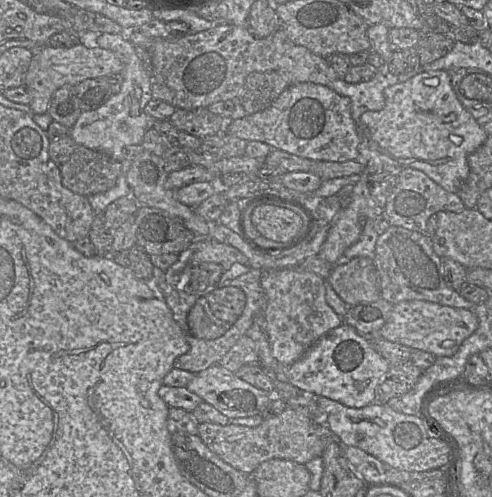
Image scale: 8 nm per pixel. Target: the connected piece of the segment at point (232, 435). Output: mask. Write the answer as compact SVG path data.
M289 406L281 414L265 418L254 428L237 424L199 423L198 435L219 458L248 475L260 464L272 459L291 460L305 465L320 457L329 442L337 440L326 424L313 421L308 408Z

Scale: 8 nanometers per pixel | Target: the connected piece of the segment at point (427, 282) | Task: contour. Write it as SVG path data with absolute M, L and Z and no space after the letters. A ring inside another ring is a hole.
M390 226L378 237L373 262L378 274L380 295L393 305L402 301L423 300L454 308L474 309L475 305L446 285L441 258L436 255L424 233Z

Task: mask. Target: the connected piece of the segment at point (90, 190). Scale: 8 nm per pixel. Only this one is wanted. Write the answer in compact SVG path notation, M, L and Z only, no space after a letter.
M76 145L68 161L60 166L61 182L72 192L87 197L113 188L121 168L121 161L110 155Z

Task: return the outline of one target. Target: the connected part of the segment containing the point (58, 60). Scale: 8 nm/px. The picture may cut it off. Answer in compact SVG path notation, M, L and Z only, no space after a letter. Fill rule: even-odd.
M90 41L81 42L69 48L45 45L34 52L26 74L24 85L29 88L32 96L29 106L34 114L45 114L54 92L60 87L75 86L89 78L122 74L123 68L123 62L114 52Z

